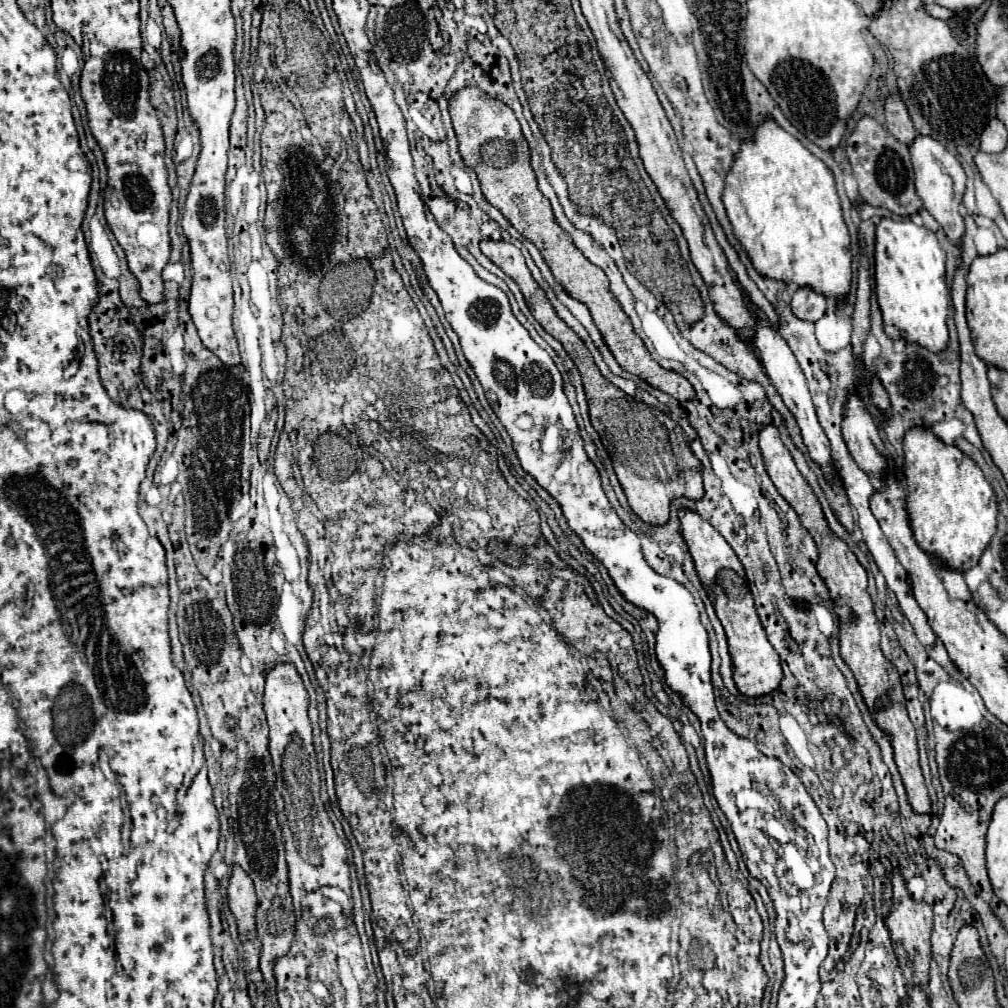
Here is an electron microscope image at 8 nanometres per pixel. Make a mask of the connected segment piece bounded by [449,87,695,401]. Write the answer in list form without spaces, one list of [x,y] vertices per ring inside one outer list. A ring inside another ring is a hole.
[[[465,87],[453,101],[449,103],[453,129],[459,141],[459,153],[467,167],[475,169],[485,199],[497,207],[511,225],[525,235],[529,241],[533,241],[541,251],[545,251],[545,261],[551,267],[555,279],[565,287],[565,291],[575,297],[577,301],[585,303],[591,311],[591,317],[601,331],[605,343],[613,351],[617,363],[633,373],[645,379],[651,387],[665,391],[673,395],[677,401],[691,401],[695,399],[693,385],[679,375],[677,371],[663,369],[647,351],[641,337],[633,331],[631,319],[625,315],[617,299],[613,297],[609,289],[609,279],[605,277],[603,269],[593,265],[571,241],[569,233],[555,221],[551,203],[537,187],[537,177],[531,167],[531,153],[529,145],[521,133],[521,125],[513,113],[511,107],[505,103],[489,97],[477,87]]]

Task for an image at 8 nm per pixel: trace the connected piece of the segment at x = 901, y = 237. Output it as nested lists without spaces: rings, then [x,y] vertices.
[[[881,219],[875,225],[875,293],[883,317],[883,329],[891,339],[905,339],[925,345],[927,349],[945,349],[949,341],[945,323],[949,309],[949,287],[945,281],[945,253],[933,231],[915,225],[911,219]]]

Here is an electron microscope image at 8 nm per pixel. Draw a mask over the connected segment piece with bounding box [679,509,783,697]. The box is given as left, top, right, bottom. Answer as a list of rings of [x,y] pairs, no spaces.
[[[681,509],[679,511],[683,539],[689,545],[689,553],[695,561],[697,575],[715,607],[715,613],[727,633],[729,653],[735,665],[735,683],[737,689],[747,697],[761,697],[773,693],[783,679],[781,659],[773,645],[767,639],[767,633],[759,621],[759,615],[753,605],[753,595],[747,585],[745,569],[733,551],[733,547],[723,539],[723,535],[705,519],[701,519],[695,511]]]

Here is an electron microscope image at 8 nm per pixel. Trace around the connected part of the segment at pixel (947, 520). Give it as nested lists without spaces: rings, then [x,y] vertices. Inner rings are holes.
[[[913,425],[905,431],[903,451],[909,521],[917,543],[925,553],[941,557],[949,569],[967,571],[975,567],[997,525],[997,497],[991,483],[971,457],[955,445],[943,443],[925,425]]]

